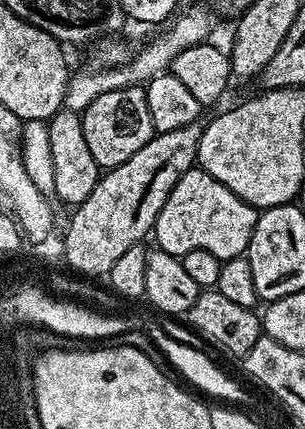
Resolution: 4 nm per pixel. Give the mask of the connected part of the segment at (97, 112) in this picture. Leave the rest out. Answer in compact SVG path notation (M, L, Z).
M139 85L112 89L112 93L100 93L88 109L81 112L84 141L92 157L96 157L99 168L109 169L128 161L136 149L144 149L148 141L156 133L152 125L152 113L148 113L146 88Z

